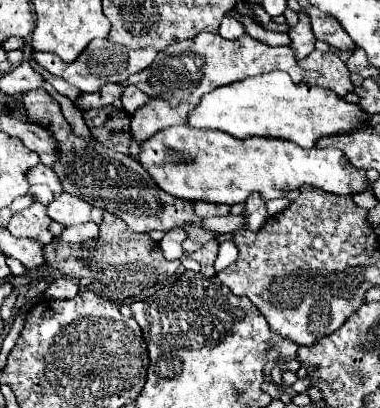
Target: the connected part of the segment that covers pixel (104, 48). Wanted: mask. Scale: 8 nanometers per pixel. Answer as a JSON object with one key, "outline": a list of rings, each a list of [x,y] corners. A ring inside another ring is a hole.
{"outline":[[[91,40],[91,44],[79,54],[77,60],[73,60],[71,64],[59,60],[57,56],[49,54],[49,52],[37,52],[31,50],[31,60],[35,60],[41,68],[45,68],[47,72],[51,72],[53,76],[61,76],[63,80],[67,80],[71,86],[79,88],[81,92],[95,92],[101,88],[101,84],[105,82],[125,82],[131,74],[147,68],[153,60],[155,60],[157,52],[153,48],[143,48],[143,50],[131,50],[125,46],[119,46],[111,40]],[[107,66],[107,72],[101,70]]]}

